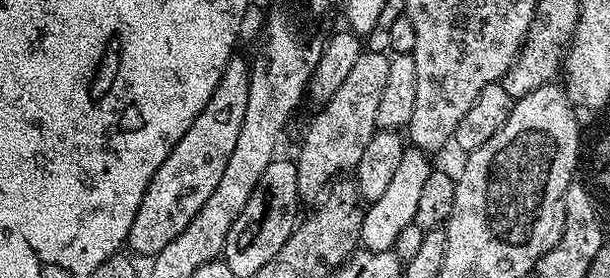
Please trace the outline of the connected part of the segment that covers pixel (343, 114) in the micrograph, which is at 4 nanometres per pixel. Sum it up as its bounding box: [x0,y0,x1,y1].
[297,50,388,201]

